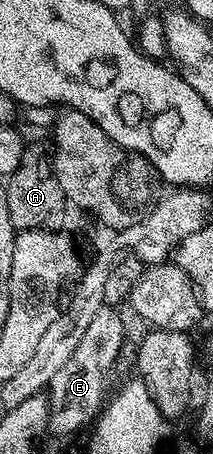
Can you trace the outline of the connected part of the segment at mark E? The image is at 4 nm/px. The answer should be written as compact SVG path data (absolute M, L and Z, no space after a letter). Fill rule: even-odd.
M104 305L99 309L99 313L88 323L88 328L84 330L83 337L68 362L52 377L47 388L47 395L51 400L47 428L50 436L73 435L85 426L86 430L105 405L110 394L109 378L113 375L113 366L125 347L125 323L117 311L120 310L113 305Z

